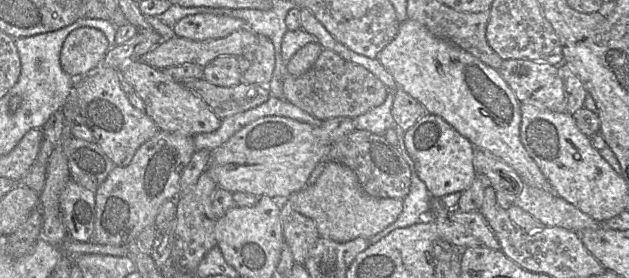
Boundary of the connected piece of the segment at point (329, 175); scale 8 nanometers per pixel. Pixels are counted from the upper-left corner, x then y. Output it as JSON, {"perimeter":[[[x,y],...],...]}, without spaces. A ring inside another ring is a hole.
{"perimeter":[[[334,160],[327,161],[313,185],[293,192],[288,199],[296,211],[315,221],[320,237],[339,243],[358,237],[369,240],[396,221],[403,210],[403,199],[370,196],[361,187],[354,171]]]}

